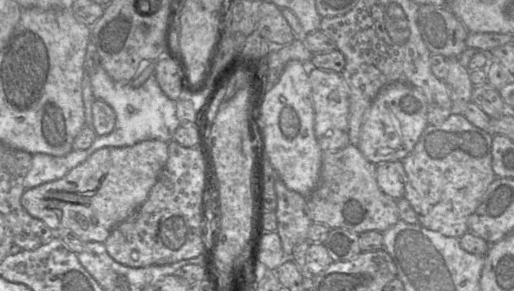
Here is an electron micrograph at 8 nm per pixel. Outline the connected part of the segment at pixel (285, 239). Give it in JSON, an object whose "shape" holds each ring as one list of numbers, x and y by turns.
{"shape":[[278,177,274,187,277,196,277,233,283,252,289,257,298,244,308,241,308,229,312,221,306,213,306,197,288,189]]}

